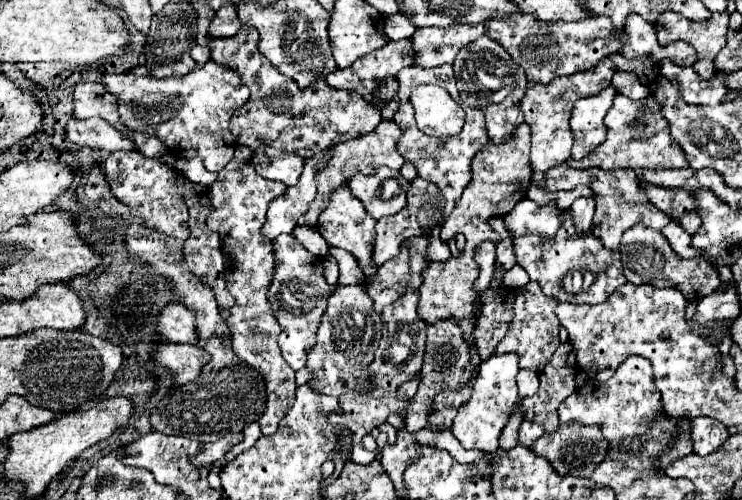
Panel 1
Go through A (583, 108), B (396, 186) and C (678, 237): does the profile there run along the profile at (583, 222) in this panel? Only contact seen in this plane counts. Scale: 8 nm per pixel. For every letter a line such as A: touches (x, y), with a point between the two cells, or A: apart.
A: apart
B: apart
C: apart

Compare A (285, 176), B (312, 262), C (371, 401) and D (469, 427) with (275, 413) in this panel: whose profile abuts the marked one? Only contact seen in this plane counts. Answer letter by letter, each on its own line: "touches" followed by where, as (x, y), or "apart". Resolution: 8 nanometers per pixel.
A: touches (266, 177)
B: touches (274, 313)
C: apart
D: apart

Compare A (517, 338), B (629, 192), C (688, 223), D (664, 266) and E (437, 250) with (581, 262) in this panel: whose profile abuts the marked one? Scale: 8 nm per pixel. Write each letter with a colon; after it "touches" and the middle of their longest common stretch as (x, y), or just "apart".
A: touches (543, 292)
B: touches (603, 243)
C: apart
D: touches (622, 266)
E: apart

